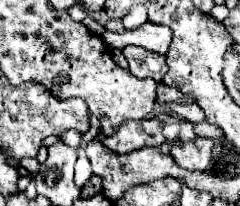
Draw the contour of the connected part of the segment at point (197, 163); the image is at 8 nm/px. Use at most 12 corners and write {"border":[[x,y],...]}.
{"border":[[213,138],[171,146],[171,156],[185,170],[207,170]]}

